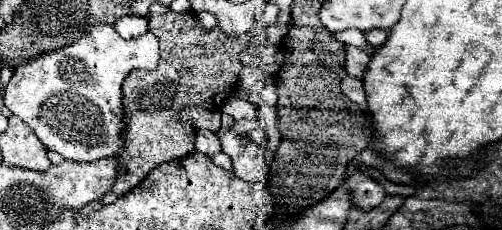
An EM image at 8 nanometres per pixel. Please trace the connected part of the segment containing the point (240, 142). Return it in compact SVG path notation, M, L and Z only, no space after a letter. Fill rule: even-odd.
M225 115L225 127L217 131L223 151L233 161L233 173L243 181L265 181L269 177L269 165L263 159L261 147L251 137L229 131L233 123L235 119Z

